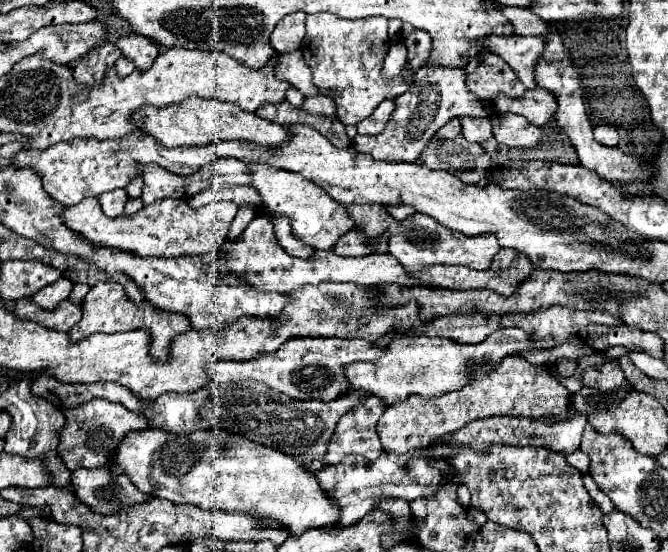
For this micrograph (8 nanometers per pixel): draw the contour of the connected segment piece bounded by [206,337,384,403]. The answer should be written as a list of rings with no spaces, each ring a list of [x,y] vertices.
[[[288,339],[272,353],[258,353],[250,361],[214,361],[206,367],[210,381],[244,381],[254,379],[262,381],[272,389],[286,393],[292,399],[302,401],[334,401],[338,395],[344,395],[344,365],[352,361],[368,361],[384,353],[384,349],[370,345],[364,339]]]

